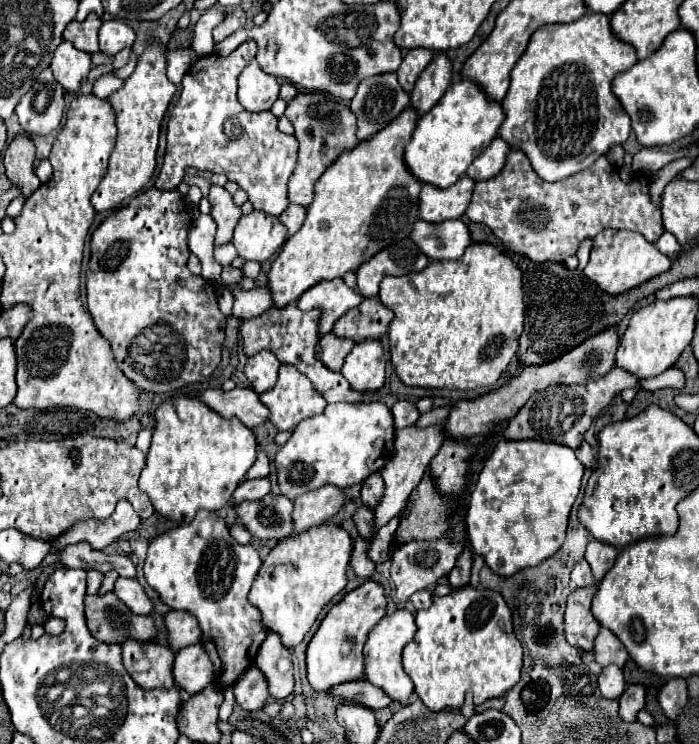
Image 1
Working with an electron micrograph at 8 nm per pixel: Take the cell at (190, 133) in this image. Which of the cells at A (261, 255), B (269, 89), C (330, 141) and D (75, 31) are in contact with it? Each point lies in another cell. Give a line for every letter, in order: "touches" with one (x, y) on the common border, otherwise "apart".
A: touches (266, 212)
B: touches (237, 93)
C: touches (293, 169)
D: apart

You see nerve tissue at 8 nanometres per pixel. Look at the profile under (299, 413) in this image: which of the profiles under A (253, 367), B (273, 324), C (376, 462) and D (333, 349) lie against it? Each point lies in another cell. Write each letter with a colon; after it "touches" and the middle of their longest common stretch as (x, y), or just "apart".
A: touches (276, 380)
B: touches (308, 379)
C: touches (310, 417)
D: apart

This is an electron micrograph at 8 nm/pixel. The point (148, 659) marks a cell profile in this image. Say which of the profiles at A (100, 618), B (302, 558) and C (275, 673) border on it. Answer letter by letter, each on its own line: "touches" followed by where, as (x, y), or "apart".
A: touches (137, 641)
B: apart
C: apart

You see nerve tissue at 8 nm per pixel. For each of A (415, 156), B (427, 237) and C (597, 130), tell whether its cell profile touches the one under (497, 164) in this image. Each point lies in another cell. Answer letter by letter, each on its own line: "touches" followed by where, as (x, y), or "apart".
A: touches (479, 155)
B: apart
C: touches (504, 140)

